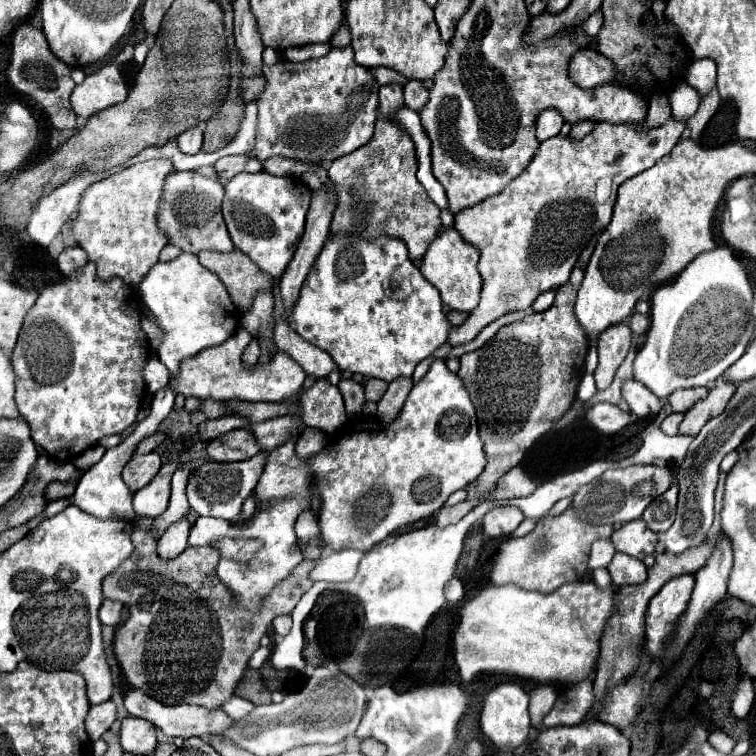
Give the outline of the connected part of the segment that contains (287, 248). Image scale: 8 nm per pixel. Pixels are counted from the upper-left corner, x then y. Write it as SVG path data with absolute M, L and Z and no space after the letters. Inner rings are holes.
M265 170L255 174L237 174L225 184L223 218L235 248L247 254L263 272L279 278L303 236L309 202L311 190L305 188L301 178L273 176Z

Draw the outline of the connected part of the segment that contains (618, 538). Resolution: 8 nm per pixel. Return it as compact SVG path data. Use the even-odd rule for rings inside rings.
M637 518L637 520L627 522L621 528L617 528L611 536L611 542L615 544L617 552L643 560L645 556L655 552L657 534L647 528L643 518Z

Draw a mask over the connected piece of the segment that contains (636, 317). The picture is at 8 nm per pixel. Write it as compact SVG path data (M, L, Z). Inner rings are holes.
M633 312L629 326L631 326L631 330L635 334L643 334L649 328L649 316L647 314L639 314L639 312Z

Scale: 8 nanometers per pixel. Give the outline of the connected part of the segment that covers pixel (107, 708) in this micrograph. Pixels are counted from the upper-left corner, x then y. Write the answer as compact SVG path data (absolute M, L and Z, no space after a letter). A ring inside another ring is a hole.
M107 700L105 704L95 704L89 708L89 714L85 718L85 728L89 738L95 742L101 738L103 732L109 730L109 726L115 720L115 704L111 700Z

